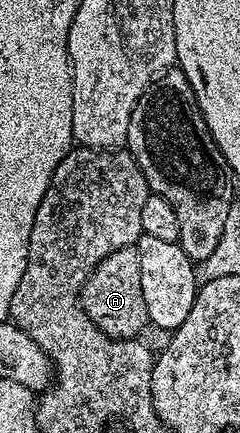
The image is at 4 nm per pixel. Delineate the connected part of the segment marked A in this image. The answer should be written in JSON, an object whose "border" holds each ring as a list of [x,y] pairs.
{"border":[[[133,245],[120,247],[120,251],[112,251],[102,262],[90,272],[90,278],[84,283],[82,310],[109,337],[137,338],[142,328],[150,325],[148,307],[144,307],[144,291],[140,288],[140,255]]]}

